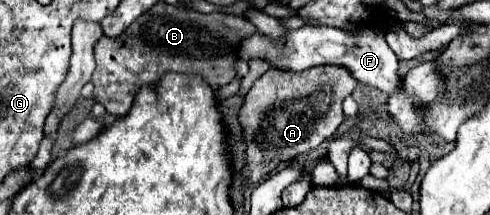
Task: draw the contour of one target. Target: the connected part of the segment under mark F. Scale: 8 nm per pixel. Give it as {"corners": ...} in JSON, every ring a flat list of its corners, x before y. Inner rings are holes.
{"corners":[[302,26,298,30,288,30,286,34,276,38,254,32,244,40,240,40,238,56,240,60,260,58,278,70,294,70,294,72,322,64,342,66,360,84,374,86,386,94,394,94,396,90,400,90,402,84,398,76,398,58,386,44,382,30,362,30,360,34,348,34,344,30,336,30,330,26]]}

